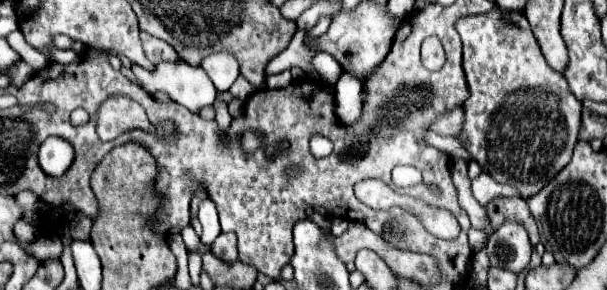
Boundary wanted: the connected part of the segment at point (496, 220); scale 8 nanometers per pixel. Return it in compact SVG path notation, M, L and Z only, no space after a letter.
M496 197L484 209L486 209L486 215L490 219L492 231L498 229L504 221L518 221L528 231L528 237L532 241L532 245L540 243L536 221L534 221L534 217L532 217L532 213L530 213L530 209L528 209L528 205L522 197Z

